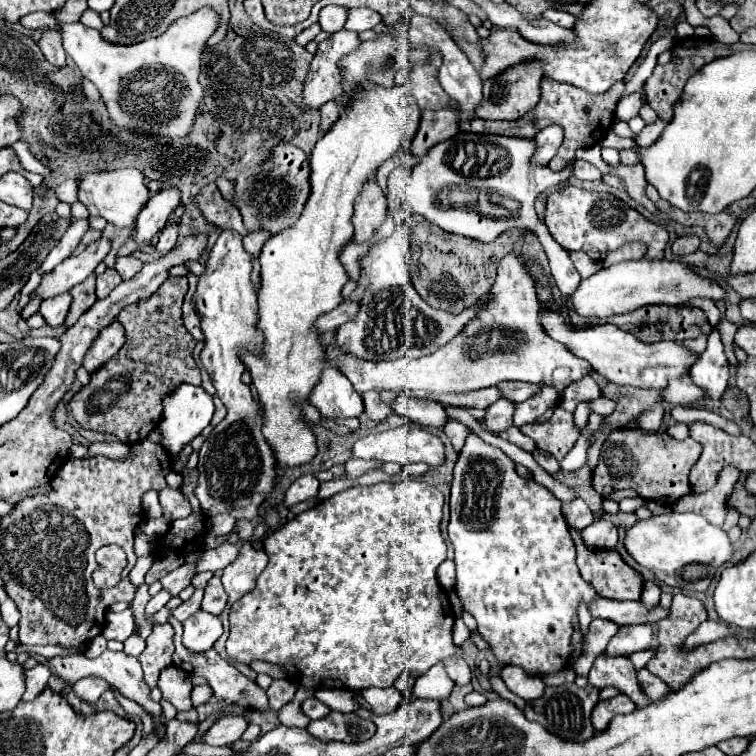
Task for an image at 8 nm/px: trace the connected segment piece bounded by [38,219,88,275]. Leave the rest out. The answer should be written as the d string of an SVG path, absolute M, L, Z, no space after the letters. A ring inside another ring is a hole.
M74 219L72 227L64 233L64 237L60 239L60 243L58 243L58 245L50 251L50 255L40 263L38 273L40 273L40 275L46 275L46 273L50 273L58 263L62 263L64 259L68 259L70 253L76 249L76 245L78 245L78 241L82 239L82 235L84 235L86 229L88 229L88 221L84 221L84 219Z

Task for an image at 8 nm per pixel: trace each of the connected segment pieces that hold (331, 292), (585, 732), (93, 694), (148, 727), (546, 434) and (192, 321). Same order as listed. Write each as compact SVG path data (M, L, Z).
M364 83L354 97L346 103L340 119L330 127L328 133L322 135L322 139L316 143L312 155L310 155L310 183L312 193L304 207L302 217L296 221L296 225L288 231L282 231L276 237L270 237L262 251L260 251L260 265L262 265L262 287L258 291L258 313L260 321L258 327L264 331L264 351L262 357L256 357L252 353L242 353L242 361L248 365L254 387L258 389L260 401L262 401L262 415L264 415L264 435L270 441L278 465L302 465L312 461L316 455L316 437L306 427L306 421L300 413L298 403L308 403L308 391L316 385L316 379L320 377L320 371L328 365L324 349L320 345L320 335L312 331L314 319L318 319L322 313L332 311L342 301L342 287L346 285L348 277L346 271L338 259L340 247L352 241L354 227L352 227L352 211L354 211L354 199L360 193L360 187L368 175L374 175L378 167L398 149L402 149L402 143L406 143L418 129L420 123L420 107L414 97L408 97L408 93L396 93L398 89L386 89L378 87L374 83Z
M564 683L558 687L548 685L544 689L542 697L526 701L524 715L530 721L538 721L540 725L544 725L550 733L554 733L558 737L564 737L568 741L586 741L594 735L594 729L590 723L590 713L594 709L594 705L598 703L598 695L600 695L600 689L590 683L586 687L578 687L576 683Z
M90 675L90 677L86 677L86 679L80 679L80 681L74 683L76 695L78 695L80 699L88 701L88 703L96 703L98 697L100 697L104 691L108 691L108 687L110 687L110 685L108 685L102 677L94 677L94 675Z
M118 690L115 691L115 697L124 709L127 718L138 718L144 725L144 733L152 731L152 720L140 705L137 706L134 702L124 698Z
M556 407L554 415L546 423L528 423L522 425L520 431L532 437L538 449L552 453L558 461L568 455L580 437L580 431L574 427L572 413L562 407Z
M189 272L187 278L189 287L182 305L182 318L186 329L190 332L193 338L199 342L204 340L204 336L200 329L200 317L195 312L193 305L191 305L193 294L196 289L197 277L192 272Z

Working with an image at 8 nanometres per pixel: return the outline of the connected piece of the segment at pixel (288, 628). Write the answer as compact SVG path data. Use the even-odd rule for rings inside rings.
M408 481L408 483L376 483L368 487L350 487L342 493L332 495L326 501L320 501L312 509L296 515L292 521L282 525L280 529L272 531L264 539L264 551L270 557L266 569L258 575L256 587L246 593L234 607L230 609L230 635L226 641L226 651L232 659L240 663L250 663L254 659L268 661L274 665L284 667L284 671L290 675L288 679L302 687L312 689L366 689L366 687L392 687L394 681L404 671L418 671L426 673L432 665L444 661L446 657L452 657L456 651L456 645L452 641L452 627L454 627L454 613L448 603L448 593L440 587L436 579L438 565L446 559L446 543L440 533L440 521L442 521L442 505L444 495L420 481Z

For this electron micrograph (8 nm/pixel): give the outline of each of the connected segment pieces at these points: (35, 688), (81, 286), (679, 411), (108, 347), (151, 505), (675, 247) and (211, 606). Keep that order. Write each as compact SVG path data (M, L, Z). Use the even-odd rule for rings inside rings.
M36 665L36 667L28 669L28 671L24 671L26 691L24 691L22 701L36 699L36 695L40 695L40 691L48 687L48 677L50 677L50 671L44 665Z
M90 275L88 279L84 279L82 283L78 283L76 287L70 289L70 295L72 295L72 303L70 303L70 309L68 309L68 315L66 315L66 321L64 325L66 327L72 327L78 317L88 311L92 307L92 303L96 301L96 293L94 293L94 279L96 275Z
M676 407L672 409L672 417L678 421L678 423L694 423L694 421L704 421L704 423L710 423L718 429L724 429L732 435L740 435L740 427L732 421L732 419L726 419L718 413L712 413L712 411L706 411L706 409L682 409L682 407Z
M114 321L110 327L104 329L104 333L100 333L96 337L96 343L90 347L86 359L84 359L84 367L86 371L92 375L96 369L100 369L104 363L108 363L108 359L112 359L120 347L124 345L124 327Z
M150 490L142 496L142 506L147 516L159 518L163 515L158 499L158 492Z
M682 235L682 237L678 237L672 243L672 251L674 251L674 255L684 257L684 255L696 253L698 245L700 245L700 237L696 237L696 235Z
M212 577L206 585L206 593L204 593L204 601L202 601L202 609L206 613L212 613L212 615L220 615L222 609L226 607L226 601L228 601L228 595L222 587L222 581L220 577Z

